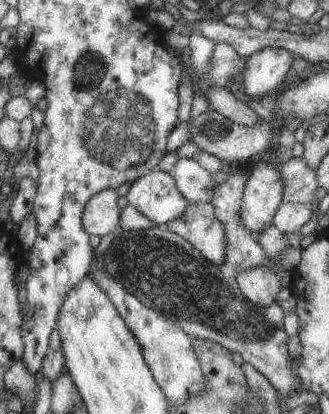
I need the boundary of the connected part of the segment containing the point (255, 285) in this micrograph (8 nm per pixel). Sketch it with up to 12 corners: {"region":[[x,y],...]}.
{"region":[[269,267],[236,274],[240,294],[266,308],[281,289]]}

